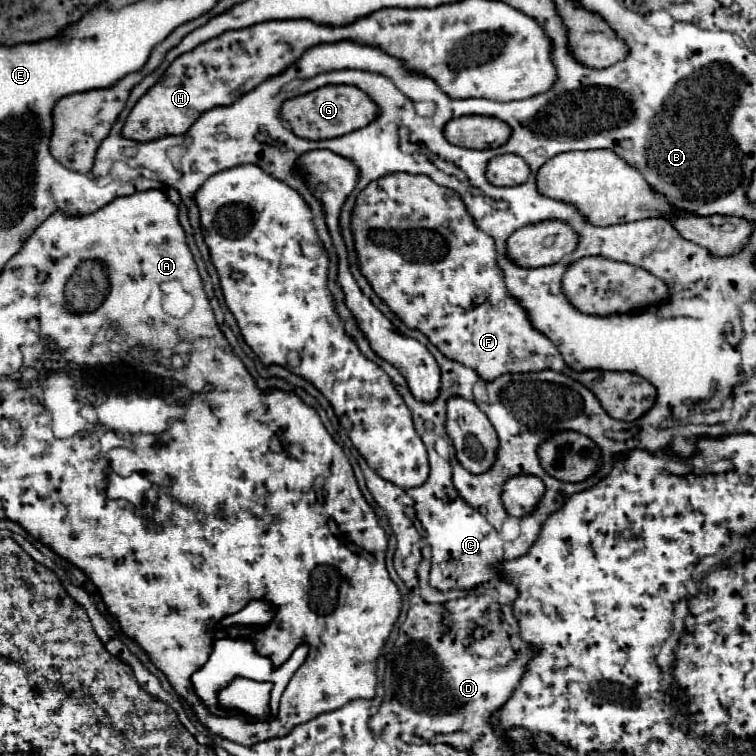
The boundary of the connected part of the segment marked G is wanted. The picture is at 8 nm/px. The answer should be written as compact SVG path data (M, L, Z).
M345 84L323 86L309 94L289 98L281 104L281 110L279 110L281 118L285 118L291 124L293 134L305 140L327 140L327 138L349 134L353 130L367 126L377 116L377 112L379 110L375 102L367 94L363 94L355 86L345 86Z

